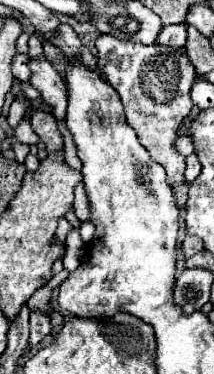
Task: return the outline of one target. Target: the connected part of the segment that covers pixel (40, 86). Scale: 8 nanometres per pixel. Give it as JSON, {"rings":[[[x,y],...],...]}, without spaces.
{"rings":[[[44,57],[30,61],[30,69],[32,69],[30,85],[36,87],[42,95],[42,101],[48,107],[52,107],[52,115],[58,121],[64,121],[64,109],[68,101],[64,79],[56,73],[56,69]]]}

